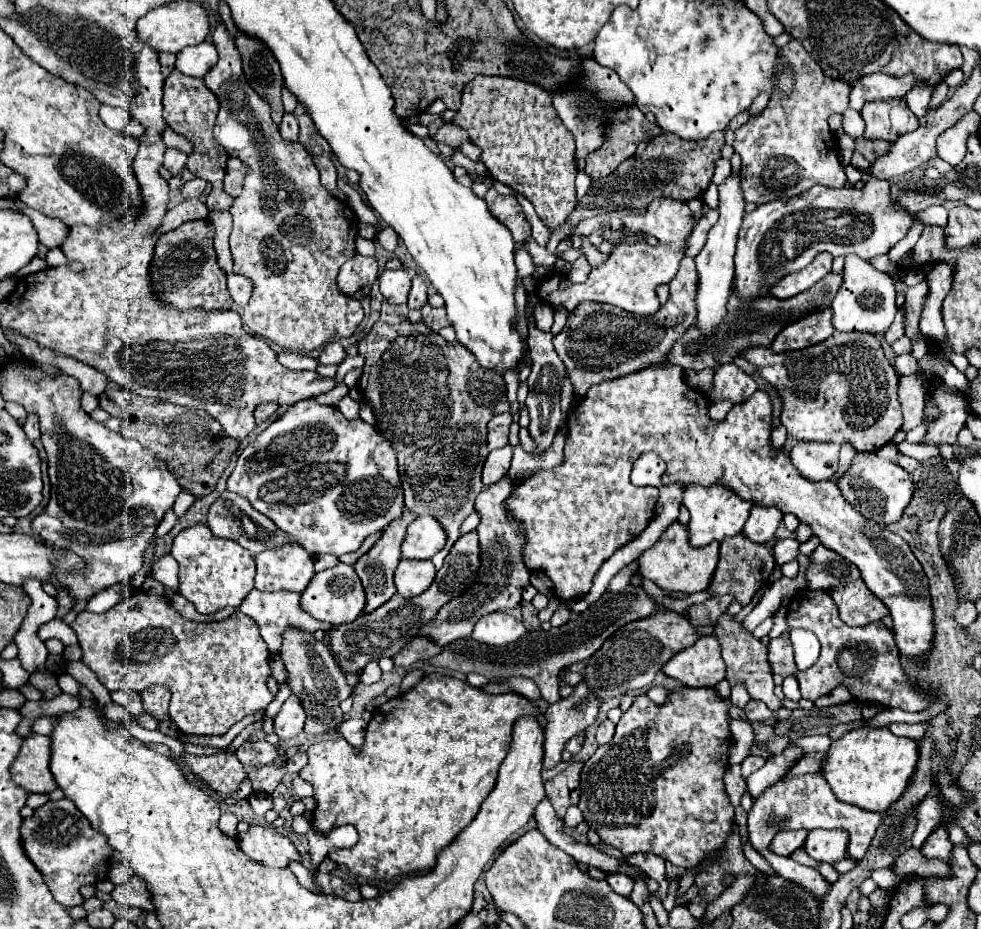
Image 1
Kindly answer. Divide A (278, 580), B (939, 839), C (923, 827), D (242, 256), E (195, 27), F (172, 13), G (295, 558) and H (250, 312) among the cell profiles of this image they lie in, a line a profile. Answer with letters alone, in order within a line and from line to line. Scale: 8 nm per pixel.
A G
B
C
D H
E F

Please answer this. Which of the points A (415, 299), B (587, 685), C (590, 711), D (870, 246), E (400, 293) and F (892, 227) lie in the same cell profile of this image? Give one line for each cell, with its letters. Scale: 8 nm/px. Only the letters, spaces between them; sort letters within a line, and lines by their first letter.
A
B C
D F
E

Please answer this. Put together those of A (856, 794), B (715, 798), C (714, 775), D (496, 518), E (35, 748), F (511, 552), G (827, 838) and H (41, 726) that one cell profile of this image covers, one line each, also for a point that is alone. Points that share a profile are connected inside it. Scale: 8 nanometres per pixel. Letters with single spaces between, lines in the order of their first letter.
A
B C
D F
E
G
H

